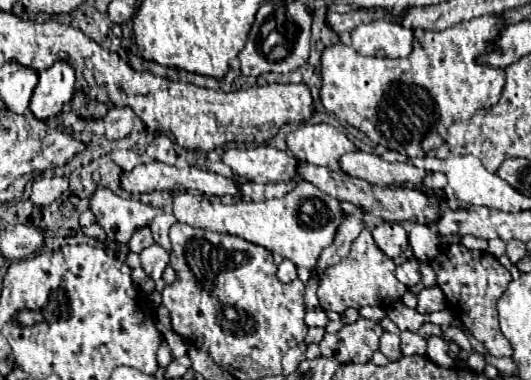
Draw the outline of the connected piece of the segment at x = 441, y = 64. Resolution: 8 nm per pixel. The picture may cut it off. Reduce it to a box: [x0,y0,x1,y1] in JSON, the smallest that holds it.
[322,16,504,158]

